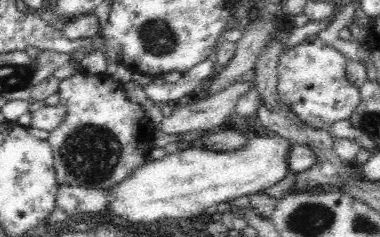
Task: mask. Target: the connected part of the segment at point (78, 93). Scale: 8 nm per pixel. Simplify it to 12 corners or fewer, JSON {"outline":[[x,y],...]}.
{"outline":[[77,68],[50,132],[59,184],[109,190],[154,127],[123,83]]}

